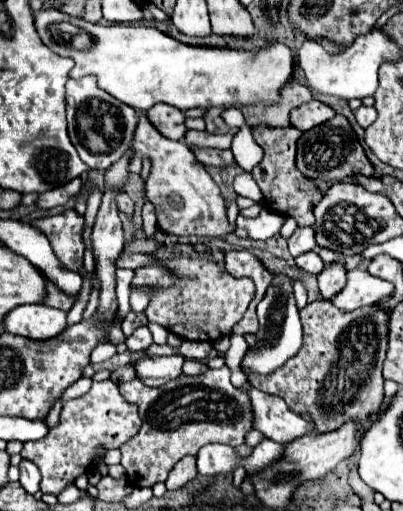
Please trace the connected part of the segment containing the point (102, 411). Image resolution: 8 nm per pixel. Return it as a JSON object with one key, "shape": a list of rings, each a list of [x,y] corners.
{"shape":[[[113,381],[93,383],[91,391],[83,397],[63,403],[61,421],[39,441],[27,441],[23,445],[21,457],[35,463],[43,475],[41,493],[59,495],[67,485],[71,485],[79,475],[87,473],[97,457],[97,449],[115,449],[137,435],[141,419],[137,407],[125,401]]]}

